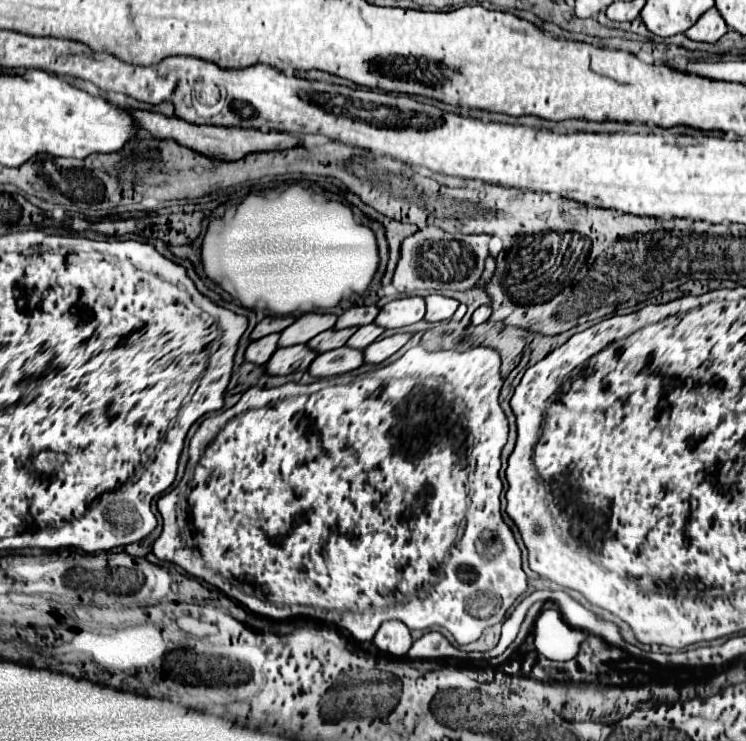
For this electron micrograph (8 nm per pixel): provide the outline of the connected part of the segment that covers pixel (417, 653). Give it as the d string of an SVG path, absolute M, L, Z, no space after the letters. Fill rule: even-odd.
M428 632L412 644L408 656L416 660L450 658L450 642L440 632Z

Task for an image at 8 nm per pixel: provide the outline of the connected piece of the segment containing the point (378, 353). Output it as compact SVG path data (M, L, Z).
M394 334L394 336L388 336L388 338L374 340L372 344L368 344L362 350L364 360L368 364L380 364L380 362L384 362L388 356L392 356L396 350L400 350L410 340L410 336L412 334Z

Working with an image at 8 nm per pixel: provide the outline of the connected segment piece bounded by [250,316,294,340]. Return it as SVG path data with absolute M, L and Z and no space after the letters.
M266 316L262 322L256 324L256 328L252 330L252 340L258 340L266 334L272 334L272 332L280 332L284 330L286 326L290 326L294 322L294 316Z

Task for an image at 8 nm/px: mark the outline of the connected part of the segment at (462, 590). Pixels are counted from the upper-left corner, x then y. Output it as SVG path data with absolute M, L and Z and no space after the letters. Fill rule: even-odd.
M416 346L416 348L410 348L404 356L400 356L396 362L392 364L386 364L386 366L380 366L372 372L364 372L364 374L344 374L344 376L334 376L334 378L322 378L322 380L316 380L312 384L298 384L298 382L288 382L288 384L282 384L282 386L276 386L276 388L248 388L242 398L228 410L224 412L218 412L214 416L210 416L200 424L200 428L196 430L194 436L192 436L189 444L189 460L185 469L184 476L180 480L180 484L174 488L174 490L168 491L162 494L158 501L157 507L166 520L164 520L164 530L162 534L156 538L156 542L152 544L152 554L158 558L158 560L164 560L164 562L172 562L180 568L184 568L190 576L194 578L200 578L204 582L208 582L210 586L216 586L218 590L222 590L228 598L236 600L238 604L246 606L250 612L254 614L260 614L260 616L266 616L266 618L274 618L278 620L280 616L286 618L286 616L308 616L308 618L318 618L318 620L324 620L324 622L330 622L338 628L344 628L348 630L358 642L366 642L366 640L372 640L374 634L378 632L380 624L386 622L386 620L400 620L404 622L410 630L426 630L430 626L442 626L446 628L460 646L464 644L472 644L476 640L480 640L480 636L484 634L484 630L488 626L494 626L498 622L504 620L504 614L508 612L508 608L516 602L516 598L528 590L528 576L524 574L522 570L522 560L520 560L520 548L514 540L514 534L512 530L506 526L506 522L502 520L502 514L500 514L500 492L502 492L502 482L498 478L498 470L500 470L500 454L502 454L502 448L506 444L506 438L508 438L508 420L500 408L500 402L498 402L498 396L500 396L500 390L502 390L502 384L504 384L504 378L500 374L500 354L492 348L486 348L486 346L476 346L476 348L470 348L466 352L458 352L458 350L438 350L428 351L424 350L422 346ZM454 542L474 542L474 546L478 546L476 554L478 558L474 560L474 578L458 578L458 590L454 590L454 586L450 586L450 582L446 582L446 586L442 586L442 594L438 594L438 590L434 590L434 582L438 582L438 578L442 578L442 566L444 566L444 572L446 572L446 578L454 578L454 574L450 574L450 546L454 546Z

